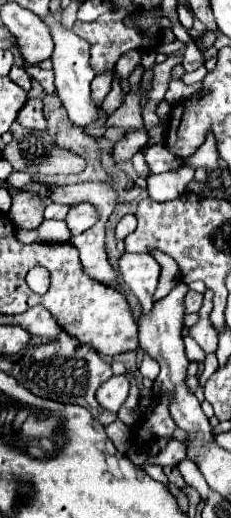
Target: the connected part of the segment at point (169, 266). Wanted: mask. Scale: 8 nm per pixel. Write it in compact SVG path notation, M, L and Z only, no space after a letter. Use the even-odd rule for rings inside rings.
M155 251L155 253L151 253L151 255L153 255L155 261L161 265L159 285L157 285L157 291L155 291L155 295L153 295L153 301L157 301L157 299L163 299L163 297L175 287L175 283L179 281L179 267L177 267L177 263L175 263L169 255L165 255L165 253L161 253L161 251Z

